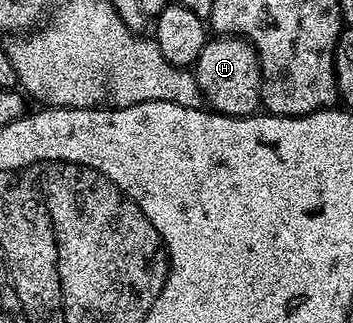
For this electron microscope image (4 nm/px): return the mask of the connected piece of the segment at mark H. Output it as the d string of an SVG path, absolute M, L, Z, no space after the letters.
M217 35L206 38L203 53L191 68L199 81L202 100L216 114L242 119L258 114L261 107L261 66L257 50L239 35Z

